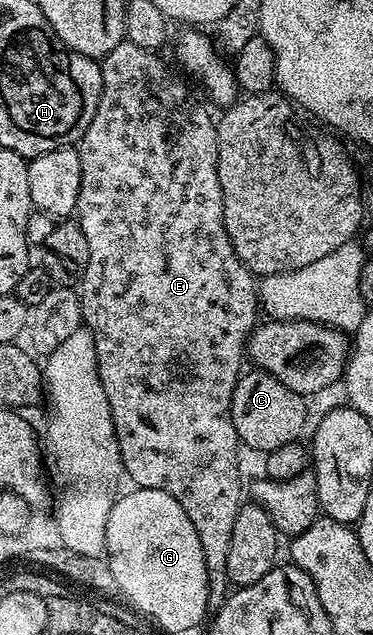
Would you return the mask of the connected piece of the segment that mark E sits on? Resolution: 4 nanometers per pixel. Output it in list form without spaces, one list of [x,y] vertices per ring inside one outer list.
[[[128,39],[99,61],[102,74],[102,94],[98,110],[84,135],[78,141],[82,162],[82,186],[78,190],[78,202],[74,219],[90,246],[90,262],[86,262],[84,276],[78,285],[83,323],[94,338],[94,350],[98,362],[98,378],[106,394],[106,402],[112,411],[114,430],[120,447],[120,463],[126,476],[137,488],[162,490],[186,510],[186,518],[194,522],[198,530],[198,542],[202,542],[202,558],[206,558],[208,571],[208,606],[215,610],[224,605],[230,595],[230,581],[226,570],[226,558],[230,558],[230,538],[234,534],[234,518],[242,503],[240,497],[240,436],[232,417],[232,399],[236,383],[240,381],[246,364],[246,349],[249,336],[258,325],[258,280],[257,277],[234,254],[234,246],[226,234],[224,225],[224,199],[222,186],[218,182],[218,138],[217,121],[196,104],[192,92],[159,60],[150,48],[134,46]]]

